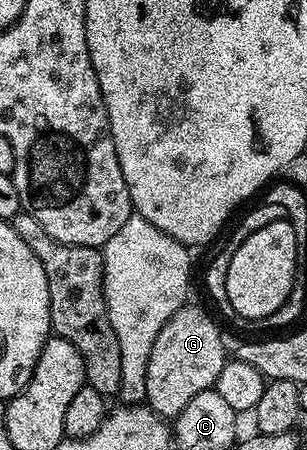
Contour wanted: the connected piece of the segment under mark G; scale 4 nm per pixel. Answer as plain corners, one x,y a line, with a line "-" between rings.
181,307
159,329
155,345
151,345
151,361
147,361
147,393
145,403
166,421
177,418
195,397
195,393
210,390
216,384
223,365
227,362
225,343
217,323
201,307

